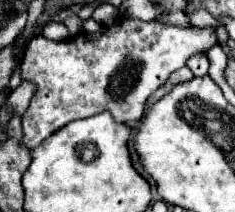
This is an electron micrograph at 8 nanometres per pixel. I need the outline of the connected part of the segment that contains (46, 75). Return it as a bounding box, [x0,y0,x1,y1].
[20,16,216,148]

